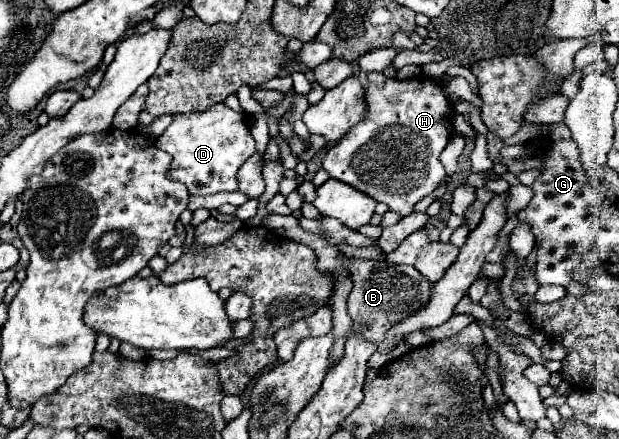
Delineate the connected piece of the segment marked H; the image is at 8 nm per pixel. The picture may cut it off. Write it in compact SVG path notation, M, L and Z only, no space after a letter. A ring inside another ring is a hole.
M418 77L410 81L398 81L398 79L386 79L382 85L368 83L366 85L366 103L368 113L362 123L358 123L346 137L342 137L336 145L332 145L326 151L326 157L322 161L322 169L326 173L362 193L368 197L382 201L390 207L390 211L396 211L400 215L410 215L412 207L436 191L440 183L446 181L446 169L438 161L438 155L444 151L444 147L450 141L450 125L452 125L452 103L442 93L442 89L434 83L430 77ZM376 151L386 151L384 157L376 163Z

